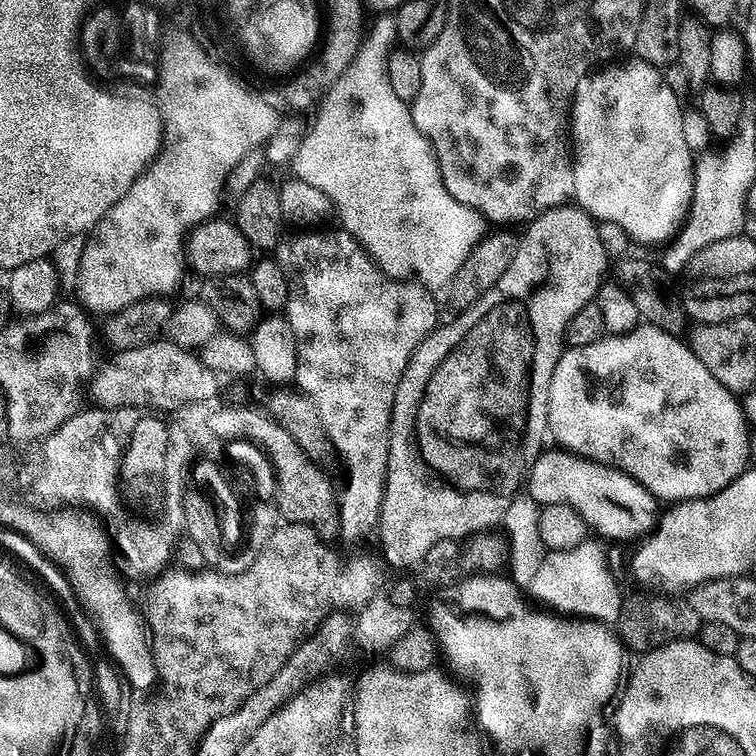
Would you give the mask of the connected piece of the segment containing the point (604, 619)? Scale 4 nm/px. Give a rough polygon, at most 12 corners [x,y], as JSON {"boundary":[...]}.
{"boundary":[[603,546],[545,551],[527,588],[537,605],[615,625],[622,594]]}

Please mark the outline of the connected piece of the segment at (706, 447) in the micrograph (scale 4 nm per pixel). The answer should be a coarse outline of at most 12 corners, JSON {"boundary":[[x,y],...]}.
{"boundary":[[681,337],[565,347],[548,431],[657,501],[750,464],[750,425]]}

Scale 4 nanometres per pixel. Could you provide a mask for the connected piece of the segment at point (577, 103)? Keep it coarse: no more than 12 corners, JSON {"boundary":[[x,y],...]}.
{"boundary":[[639,58],[580,79],[572,196],[663,245],[692,204],[681,97]]}

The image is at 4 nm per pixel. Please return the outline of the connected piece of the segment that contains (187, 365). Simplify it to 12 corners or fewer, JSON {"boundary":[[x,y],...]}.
{"boundary":[[158,338],[114,354],[90,396],[156,412],[200,404],[220,378]]}

